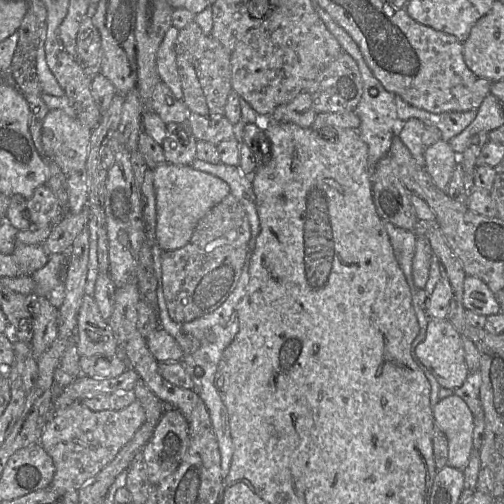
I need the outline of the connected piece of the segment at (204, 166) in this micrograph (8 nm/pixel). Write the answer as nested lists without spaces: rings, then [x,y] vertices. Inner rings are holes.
[[[196,159],[191,167],[212,174],[230,186],[230,194],[242,204],[251,226],[251,239],[249,241],[249,253],[255,247],[256,238],[260,232],[259,217],[256,207],[256,199],[253,191],[251,177],[242,173],[239,167],[220,164],[211,164]]]

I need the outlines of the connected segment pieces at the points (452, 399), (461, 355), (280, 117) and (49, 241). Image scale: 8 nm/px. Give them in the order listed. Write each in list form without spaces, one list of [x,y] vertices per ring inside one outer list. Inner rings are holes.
[[[453,394],[433,406],[433,416],[448,440],[447,465],[463,471],[473,450],[474,416],[470,408]]]
[[[431,319],[424,340],[413,353],[441,387],[456,389],[469,375],[462,335],[447,319]]]
[[[303,92],[292,101],[277,107],[268,118],[264,119],[276,123],[291,123],[302,128],[311,128],[316,115],[310,94]]]
[[[87,207],[79,213],[67,212],[52,228],[47,239],[42,243],[47,254],[68,253],[73,242],[87,225]]]

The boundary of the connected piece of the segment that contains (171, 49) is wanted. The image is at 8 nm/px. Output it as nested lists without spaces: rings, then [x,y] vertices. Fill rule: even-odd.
[[[171,27],[157,52],[157,71],[161,82],[164,83],[173,93],[177,100],[182,100],[183,90],[177,69],[175,42],[179,30]]]

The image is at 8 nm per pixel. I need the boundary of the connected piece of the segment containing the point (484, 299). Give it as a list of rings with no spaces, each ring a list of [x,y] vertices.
[[[467,275],[464,280],[463,305],[466,310],[484,316],[502,312],[496,294],[486,283],[474,276]]]

